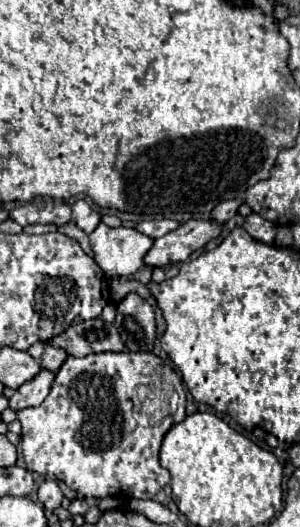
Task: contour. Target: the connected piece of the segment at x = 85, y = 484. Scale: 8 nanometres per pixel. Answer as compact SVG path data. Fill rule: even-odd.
M102 352L102 354L90 354L84 358L76 358L70 356L62 368L56 372L56 380L54 386L48 394L48 398L36 406L36 408L24 408L18 412L18 420L22 424L22 452L24 452L24 460L28 470L44 476L44 478L54 478L54 480L62 480L68 488L72 488L80 498L106 498L106 496L116 496L116 494L126 494L130 498L154 498L158 494L158 490L162 490L168 482L170 482L170 472L166 468L160 466L160 446L162 440L166 436L166 432L182 422L186 418L186 392L182 386L182 380L178 378L178 374L174 372L172 366L166 366L156 354L152 352Z

